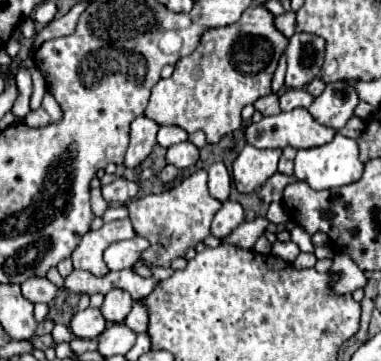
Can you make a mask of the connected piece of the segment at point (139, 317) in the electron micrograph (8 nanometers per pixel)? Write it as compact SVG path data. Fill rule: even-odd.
M136 302L134 308L132 308L132 312L126 316L124 324L126 324L132 332L136 332L136 334L146 332L146 328L148 328L148 314L146 314L146 308Z

